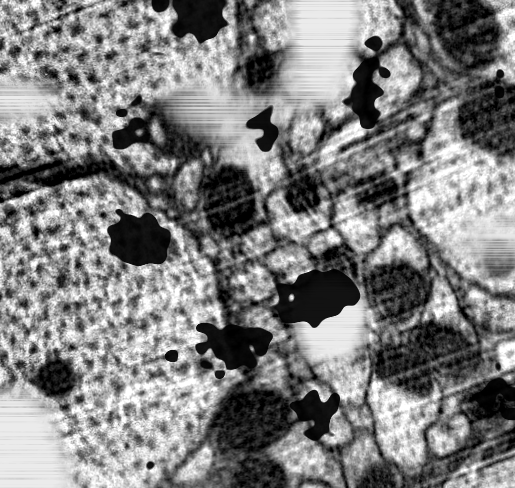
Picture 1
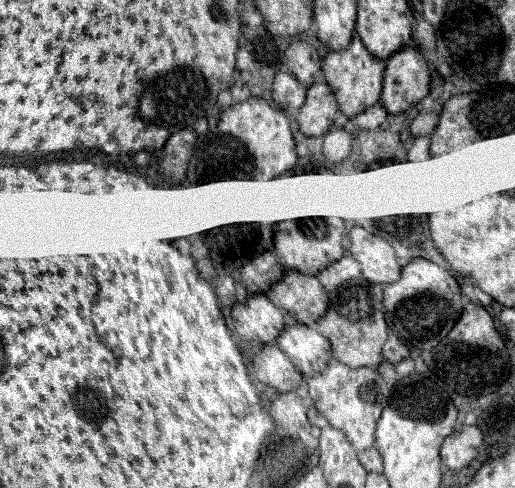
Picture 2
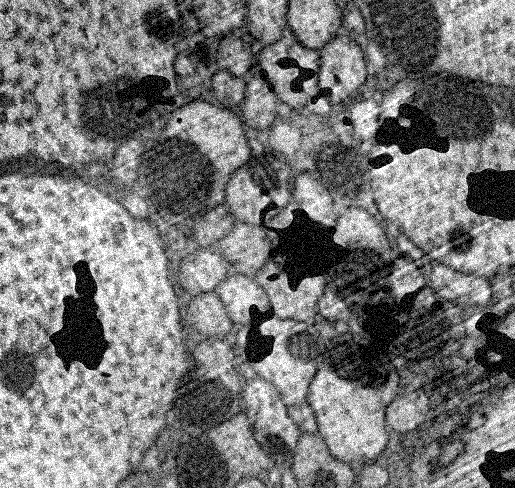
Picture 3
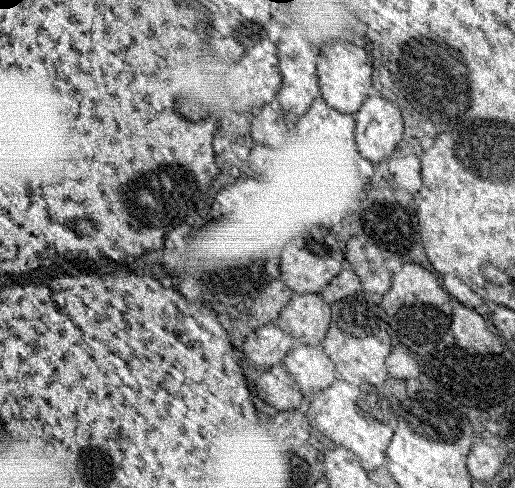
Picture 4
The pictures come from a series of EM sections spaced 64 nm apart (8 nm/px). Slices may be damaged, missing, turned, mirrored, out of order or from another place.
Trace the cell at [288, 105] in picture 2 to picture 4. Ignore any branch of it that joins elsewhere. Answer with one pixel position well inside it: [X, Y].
[265, 160]

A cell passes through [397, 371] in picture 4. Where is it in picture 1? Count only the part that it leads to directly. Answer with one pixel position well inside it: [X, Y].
[372, 320]

